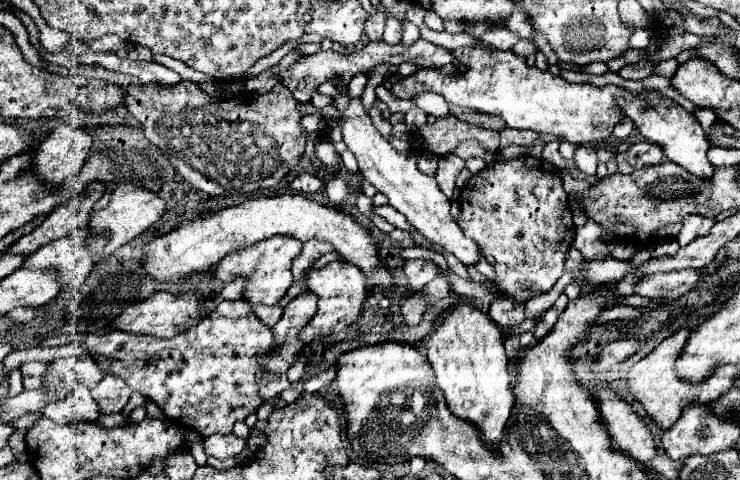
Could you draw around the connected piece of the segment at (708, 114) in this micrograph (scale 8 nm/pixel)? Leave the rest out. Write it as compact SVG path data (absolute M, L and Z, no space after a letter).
M700 109L700 111L698 111L694 117L696 117L696 119L702 123L704 132L707 135L710 135L713 130L713 123L716 121L714 111L710 111L710 109Z

